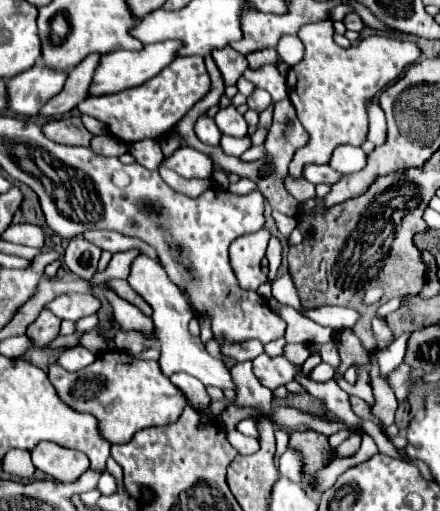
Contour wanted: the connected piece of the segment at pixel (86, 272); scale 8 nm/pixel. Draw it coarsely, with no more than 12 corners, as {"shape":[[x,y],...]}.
{"shape":[[83,236],[69,240],[63,260],[79,278],[97,272],[101,250]]}

